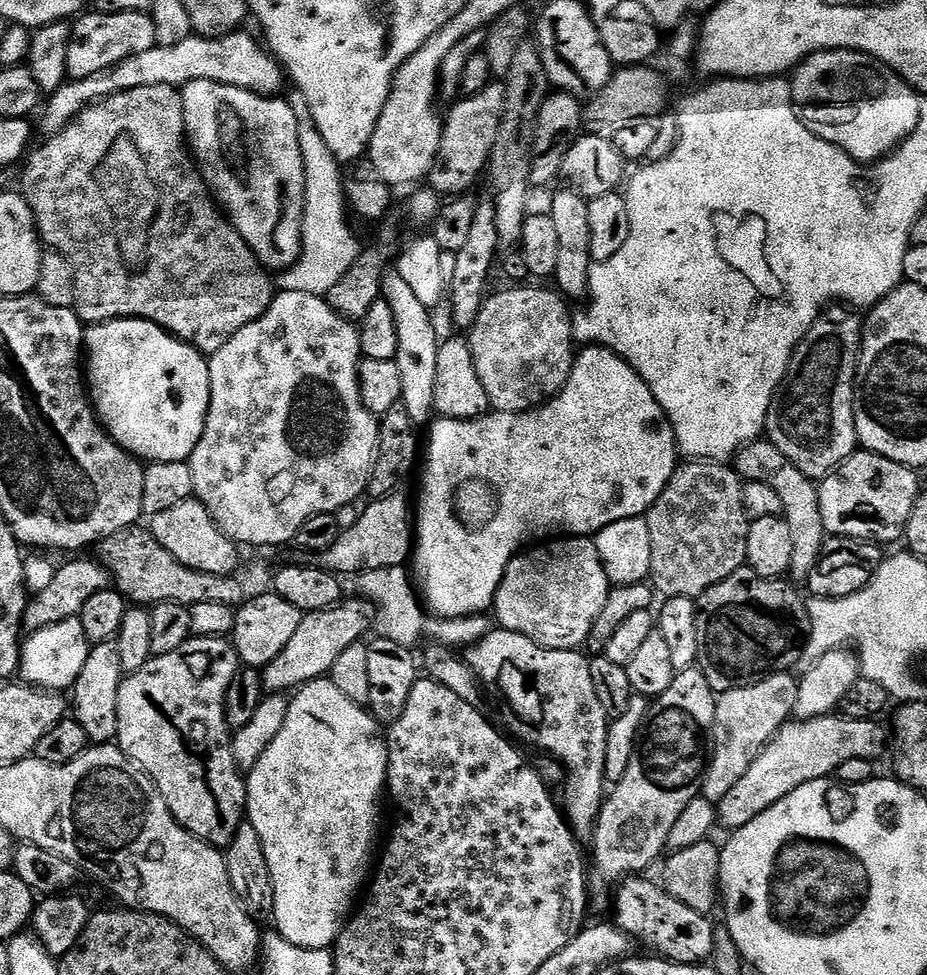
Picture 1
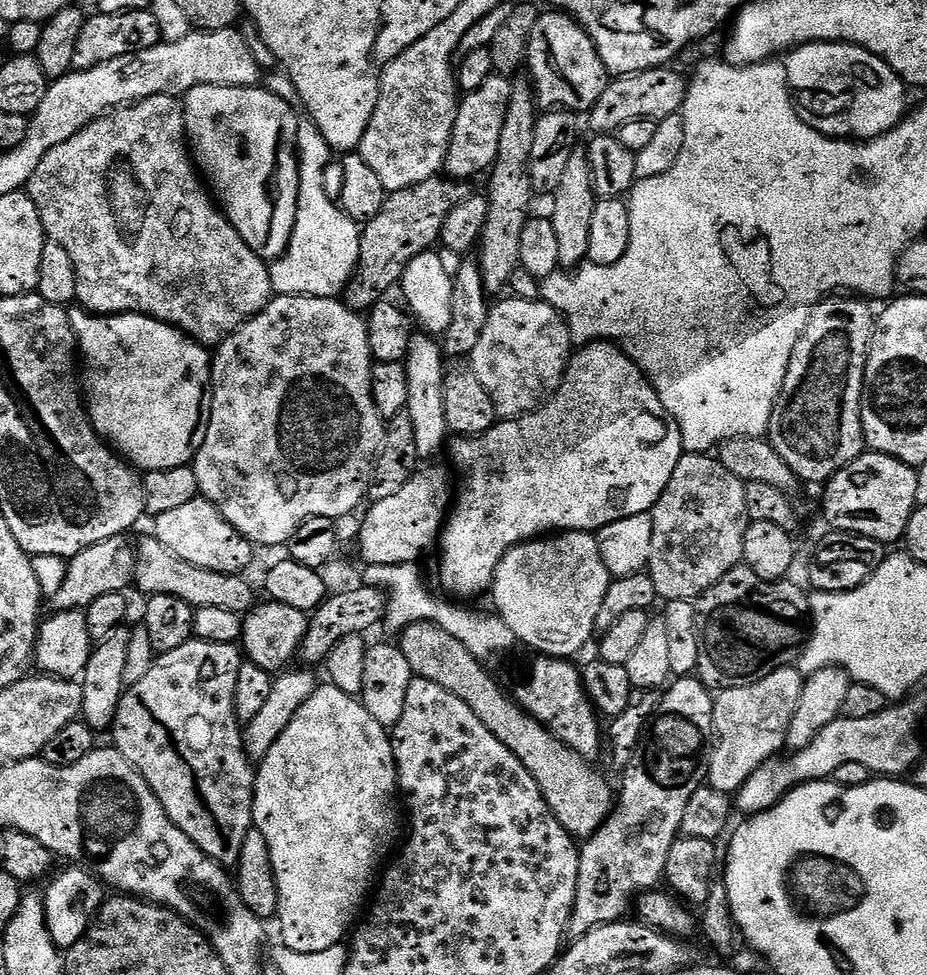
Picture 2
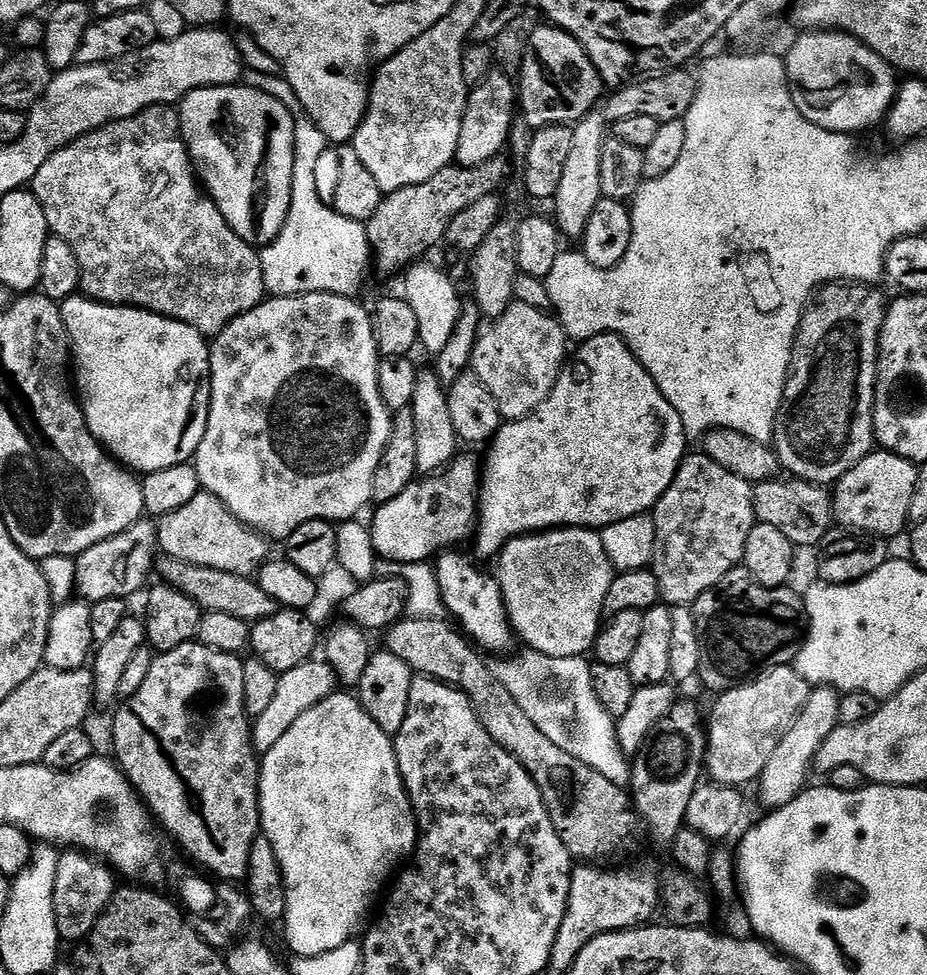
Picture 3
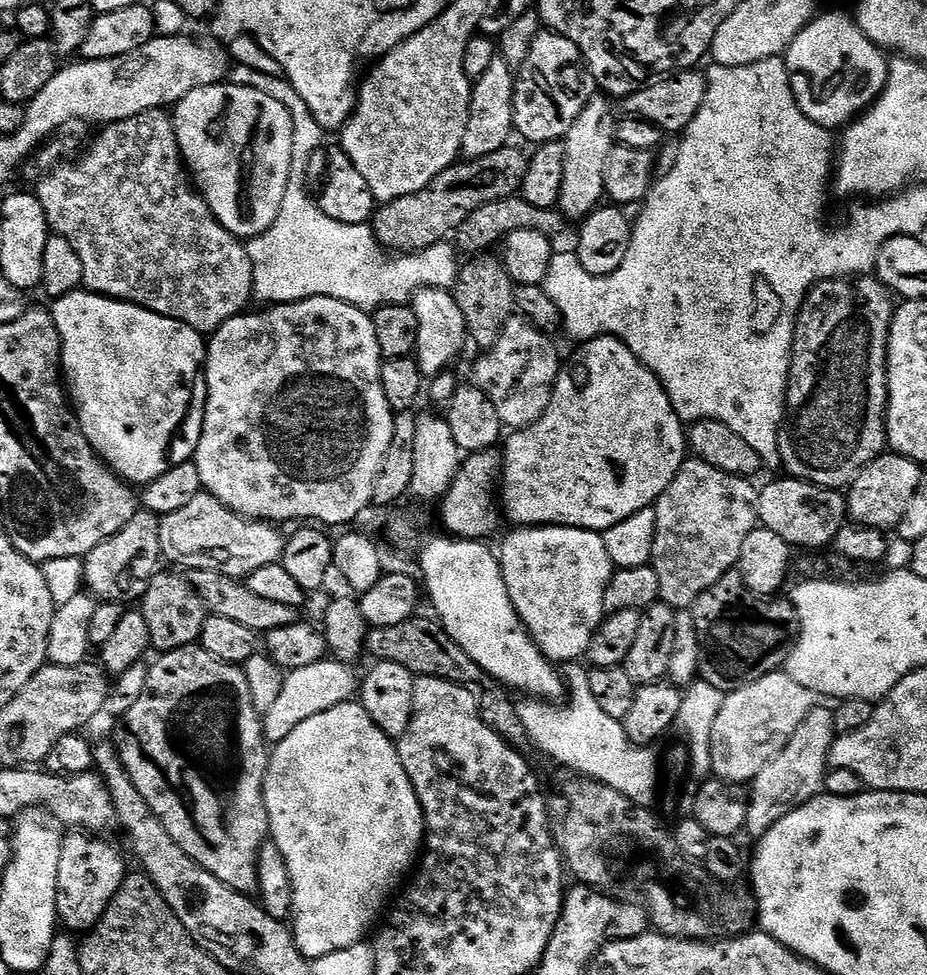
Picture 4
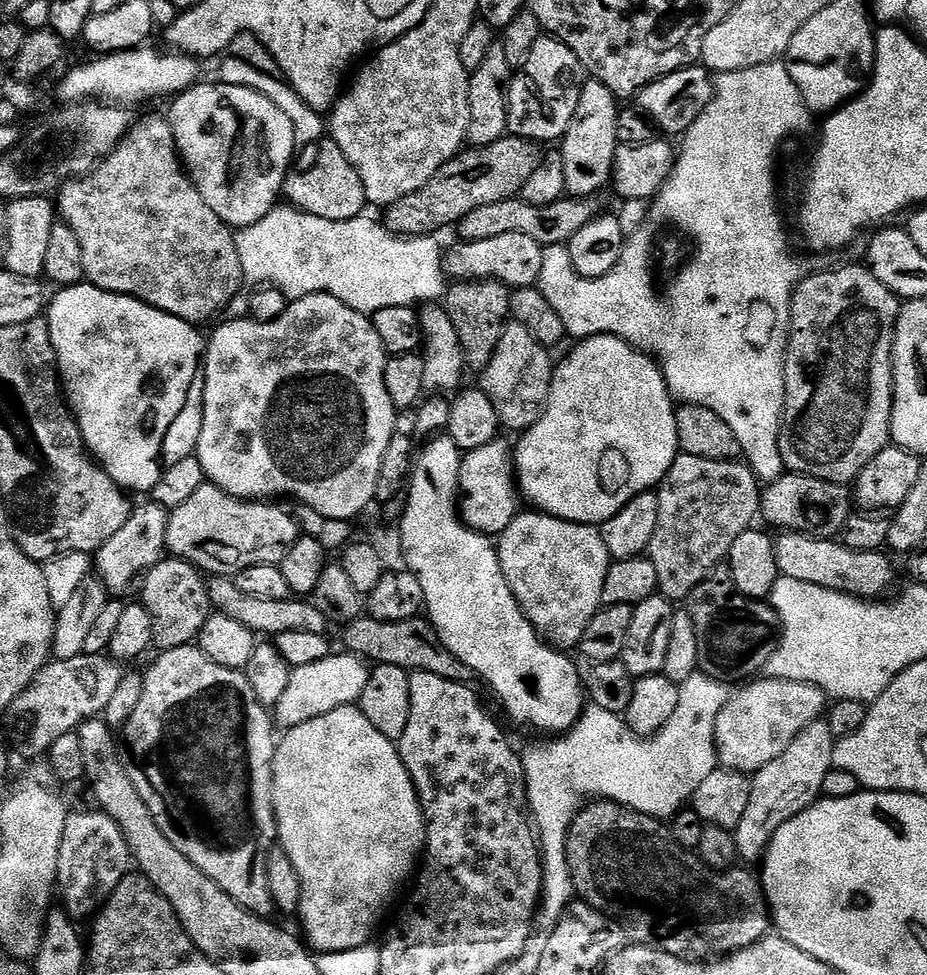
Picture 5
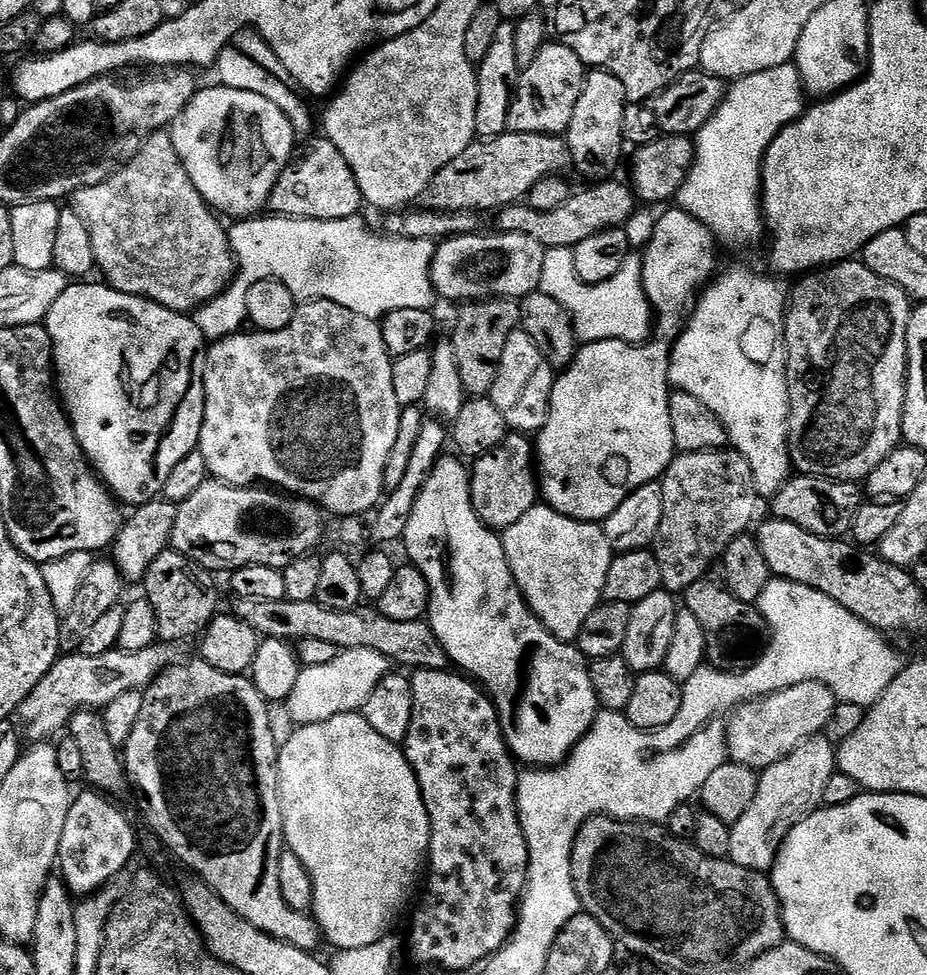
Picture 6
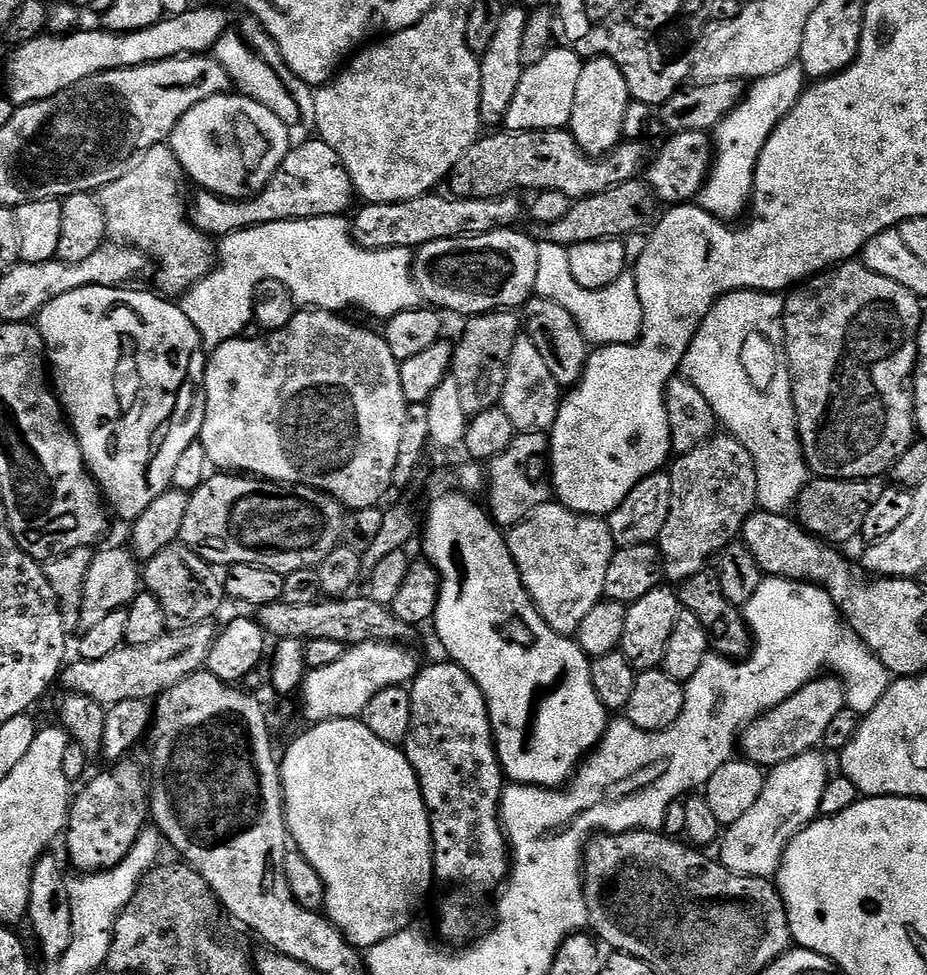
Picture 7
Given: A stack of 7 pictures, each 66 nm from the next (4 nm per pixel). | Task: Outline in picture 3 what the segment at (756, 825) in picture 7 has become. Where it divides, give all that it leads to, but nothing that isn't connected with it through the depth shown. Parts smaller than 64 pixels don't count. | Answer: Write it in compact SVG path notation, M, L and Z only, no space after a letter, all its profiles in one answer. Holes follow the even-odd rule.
M816 686L809 691L806 706L782 738L778 750L770 754L770 762L766 762L764 772L760 775L758 787L760 800L765 804L765 809L775 810L786 806L804 791L809 783L808 771L810 773L813 771L818 750L822 750L822 742L826 742L826 738L830 738L830 734L840 724L838 718L840 697L841 693L834 688Z

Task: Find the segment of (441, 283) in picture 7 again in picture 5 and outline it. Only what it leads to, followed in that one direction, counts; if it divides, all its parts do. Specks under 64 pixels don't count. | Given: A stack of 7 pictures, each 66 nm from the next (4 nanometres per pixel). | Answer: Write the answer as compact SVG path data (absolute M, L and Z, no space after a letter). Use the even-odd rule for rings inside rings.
M501 234L498 238L486 238L482 242L474 242L470 247L467 243L456 242L453 248L447 249L446 272L453 281L467 281L470 276L469 264L472 267L473 277L496 280L499 284L507 284L512 290L531 288L539 281L542 274L544 250L545 245L534 242L534 238L526 234Z

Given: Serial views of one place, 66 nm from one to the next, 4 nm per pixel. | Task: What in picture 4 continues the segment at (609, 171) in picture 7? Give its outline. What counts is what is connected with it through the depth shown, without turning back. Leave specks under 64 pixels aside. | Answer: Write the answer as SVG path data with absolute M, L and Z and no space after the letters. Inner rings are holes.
M512 147L494 150L494 154L486 154L482 158L461 159L442 170L442 174L438 174L430 186L414 194L394 198L388 204L380 204L370 221L376 241L393 254L421 252L424 248L447 241L456 228L474 210L478 210L478 206L517 195L526 178L529 157Z

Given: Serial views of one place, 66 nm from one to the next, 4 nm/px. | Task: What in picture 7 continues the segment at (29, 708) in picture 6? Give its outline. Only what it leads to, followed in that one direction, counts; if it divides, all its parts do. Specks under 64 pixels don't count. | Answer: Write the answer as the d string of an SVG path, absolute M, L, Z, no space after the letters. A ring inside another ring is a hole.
M209 622L199 624L193 628L183 628L177 632L171 630L164 633L162 638L155 642L149 642L147 646L134 646L125 644L124 647L114 650L114 654L106 654L106 658L94 658L93 660L73 659L74 662L65 663L59 677L59 683L64 683L64 692L68 694L82 694L86 698L94 698L94 702L111 706L118 702L130 702L131 700L155 701L156 697L168 690L170 686L178 686L182 678L201 671L208 663L210 646L216 641L217 625Z

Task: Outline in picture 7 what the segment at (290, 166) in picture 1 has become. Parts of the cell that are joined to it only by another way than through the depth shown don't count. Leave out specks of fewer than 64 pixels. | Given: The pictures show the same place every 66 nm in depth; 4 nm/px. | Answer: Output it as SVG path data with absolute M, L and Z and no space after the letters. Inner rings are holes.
M221 94L214 98L206 98L206 102L198 102L174 126L170 137L170 147L184 167L184 175L193 180L197 189L213 192L230 200L242 200L259 194L268 185L270 178L278 170L278 166L286 158L290 147L288 141L289 125L278 118L266 106L257 100L239 94Z

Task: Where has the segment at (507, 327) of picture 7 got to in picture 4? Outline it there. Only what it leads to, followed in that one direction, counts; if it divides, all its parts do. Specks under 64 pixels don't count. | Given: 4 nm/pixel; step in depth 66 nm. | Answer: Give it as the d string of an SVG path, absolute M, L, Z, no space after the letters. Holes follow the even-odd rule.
M480 254L468 265L461 267L456 273L456 283L450 291L458 302L458 310L462 310L462 318L466 318L466 326L471 343L476 343L480 350L487 350L498 342L506 322L514 315L514 281L504 268L503 259L492 257L492 254Z

